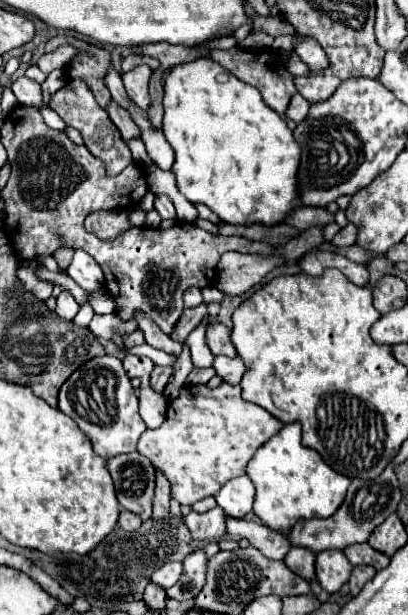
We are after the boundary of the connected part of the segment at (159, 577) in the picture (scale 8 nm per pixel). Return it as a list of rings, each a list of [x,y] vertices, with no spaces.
[[[168,562],[152,574],[152,582],[160,584],[162,588],[170,588],[180,578],[180,574],[182,574],[182,562]]]

